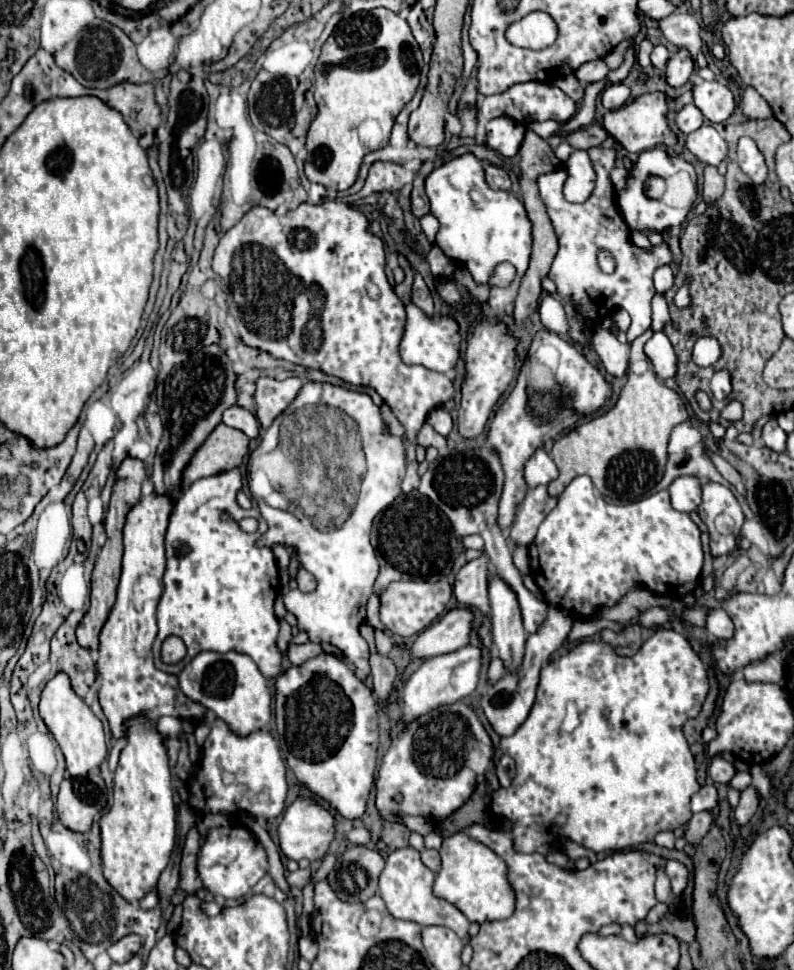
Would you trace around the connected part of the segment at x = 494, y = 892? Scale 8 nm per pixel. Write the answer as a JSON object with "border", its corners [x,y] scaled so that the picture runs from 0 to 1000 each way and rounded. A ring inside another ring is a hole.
{"border":[[[577,858],[572,862],[559,864],[557,874],[557,895],[549,901],[547,922],[567,932],[572,932],[592,951],[615,951],[615,948],[635,948],[647,940],[647,918],[640,907],[640,893],[627,880],[622,880],[615,872],[597,868],[589,860]]]}

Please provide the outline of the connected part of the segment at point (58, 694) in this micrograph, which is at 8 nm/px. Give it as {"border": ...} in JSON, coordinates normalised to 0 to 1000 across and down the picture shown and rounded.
{"border":[[[73,693],[65,701],[58,703],[50,715],[50,740],[71,761],[76,773],[83,781],[83,794],[91,800],[103,800],[116,792],[123,792],[134,781],[134,765],[128,744],[118,738],[118,734],[108,728],[108,724],[91,711],[88,699],[81,693]]]}

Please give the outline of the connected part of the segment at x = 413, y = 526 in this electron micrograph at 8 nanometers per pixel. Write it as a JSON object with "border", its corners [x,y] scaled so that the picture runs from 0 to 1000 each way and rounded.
{"border":[[[519,505],[516,509],[504,509],[494,522],[489,522],[476,540],[476,575],[479,575],[479,592],[471,602],[471,612],[481,612],[491,600],[499,598],[537,598],[537,600],[549,600],[554,596],[562,596],[569,590],[572,577],[579,571],[579,559],[574,557],[574,551],[569,546],[567,536],[562,530],[542,518],[542,513],[531,511],[529,507]]]}

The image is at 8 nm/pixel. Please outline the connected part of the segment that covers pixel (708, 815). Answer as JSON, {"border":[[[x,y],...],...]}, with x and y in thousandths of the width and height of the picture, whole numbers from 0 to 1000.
{"border":[[[889,835],[889,837],[879,837],[879,839],[874,839],[872,845],[866,847],[864,858],[861,858],[861,862],[866,864],[866,868],[879,870],[879,868],[884,866],[884,862],[894,856],[897,845],[899,845],[899,841],[897,841],[897,837],[892,837],[892,835]]]}

